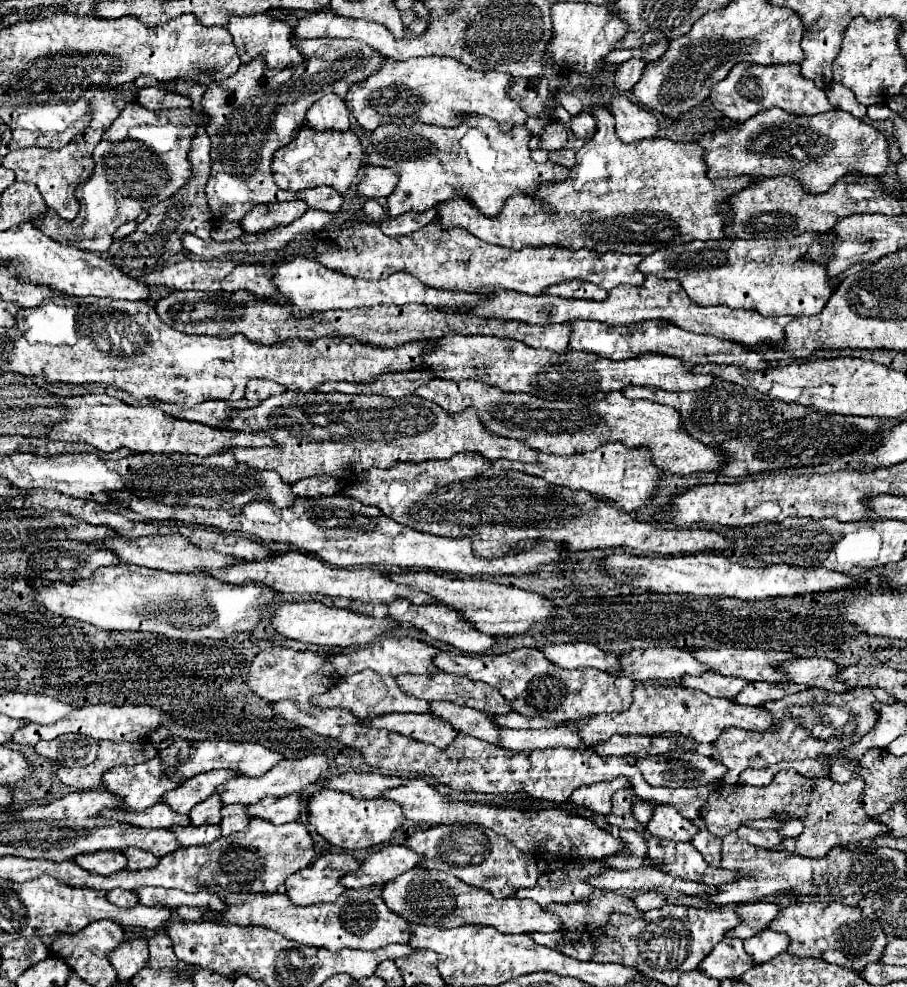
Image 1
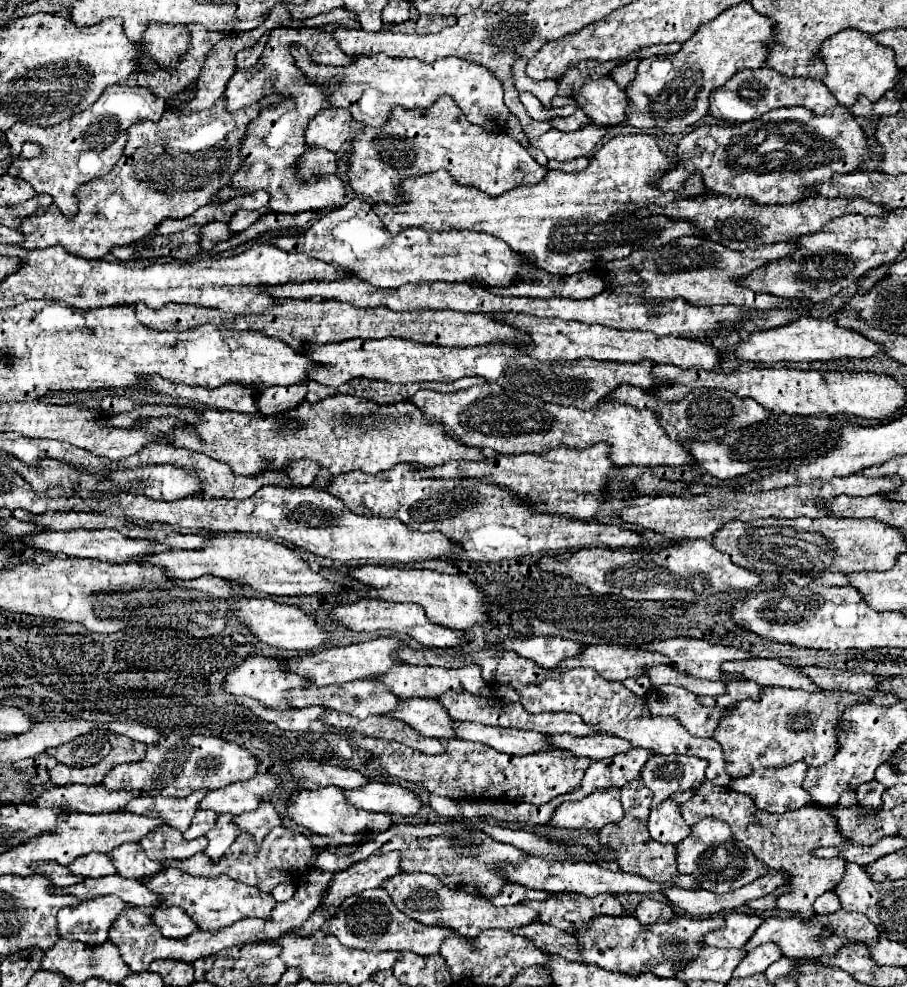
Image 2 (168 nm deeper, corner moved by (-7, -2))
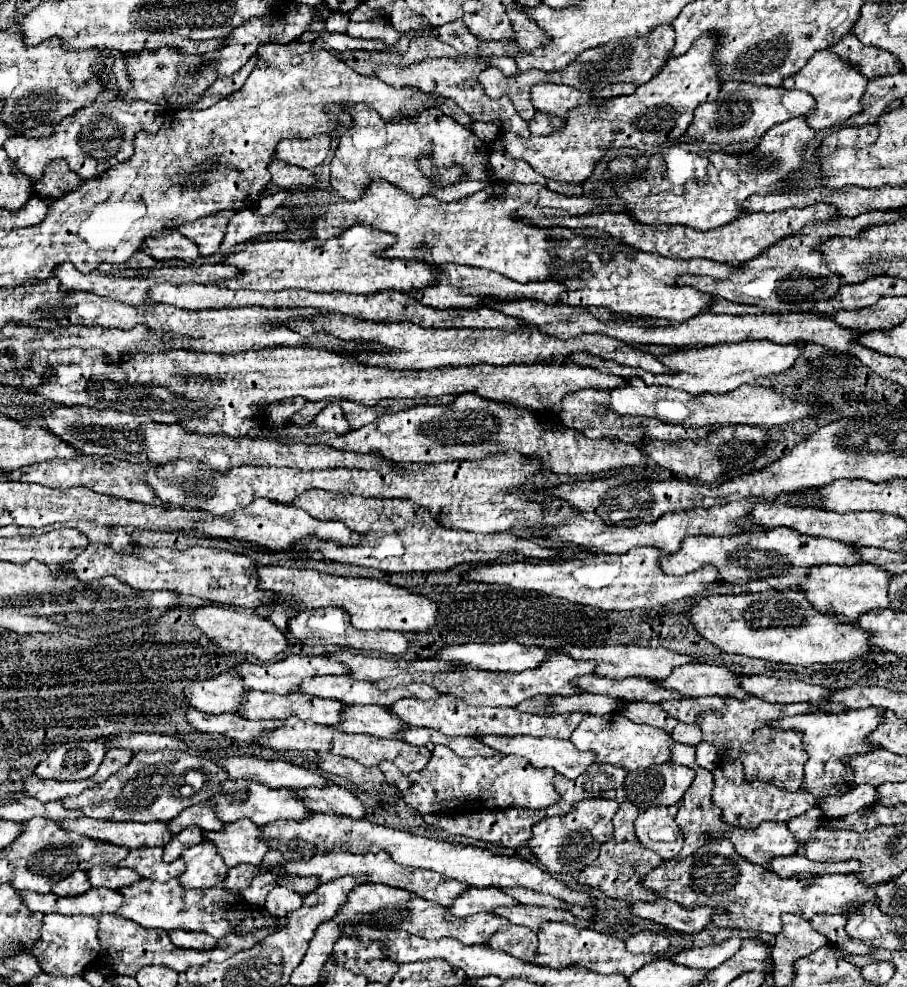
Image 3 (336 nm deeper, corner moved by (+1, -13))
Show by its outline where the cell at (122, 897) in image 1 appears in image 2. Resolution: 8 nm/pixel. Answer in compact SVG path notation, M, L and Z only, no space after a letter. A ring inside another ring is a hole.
M98 896L76 908L62 908L62 912L58 912L58 932L62 938L98 946L108 940L112 922L126 906L128 904L118 900L118 896Z

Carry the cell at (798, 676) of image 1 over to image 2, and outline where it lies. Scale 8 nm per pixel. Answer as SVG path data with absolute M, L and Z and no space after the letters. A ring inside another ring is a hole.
M744 660L734 664L724 664L724 672L738 672L746 680L754 680L762 686L782 686L782 688L800 688L806 692L818 692L820 688L796 666L786 666L780 660Z

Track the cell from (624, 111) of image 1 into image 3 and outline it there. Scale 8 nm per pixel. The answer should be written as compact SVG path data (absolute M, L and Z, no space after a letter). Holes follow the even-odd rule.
M540 83L540 85L532 87L530 99L538 111L550 113L560 119L566 119L566 113L570 109L584 103L578 89L566 87L566 85L550 85L550 83Z

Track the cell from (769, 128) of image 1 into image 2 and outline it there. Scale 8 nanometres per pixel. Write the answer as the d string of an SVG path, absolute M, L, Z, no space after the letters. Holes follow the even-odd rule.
M836 106L832 112L828 114L822 114L822 116L814 116L810 110L806 108L776 108L776 110L770 110L764 114L764 118L758 118L758 120L750 120L750 122L742 122L742 124L734 124L734 126L698 126L694 128L690 134L686 134L682 140L680 140L680 156L678 156L678 168L666 172L664 178L660 178L658 186L662 190L678 190L682 188L684 180L690 178L694 172L702 172L702 178L704 178L704 184L708 188L708 192L712 194L726 194L728 198L738 198L738 196L748 196L750 200L756 200L756 202L762 202L762 204L790 204L790 202L798 202L798 200L804 200L808 198L814 188L818 184L824 184L824 182L830 182L832 176L836 172L844 174L844 172L854 172L854 170L860 170L860 166L866 162L866 156L870 154L870 146L868 146L868 138L864 134L864 130L860 128L860 124L856 122L856 118L852 116L852 112L848 108L842 108L842 106Z

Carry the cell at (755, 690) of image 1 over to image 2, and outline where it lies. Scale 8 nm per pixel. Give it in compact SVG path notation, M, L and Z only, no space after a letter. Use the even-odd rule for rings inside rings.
M742 680L742 682L726 682L728 690L726 694L722 696L700 696L700 702L702 704L708 704L708 706L724 706L724 708L730 708L734 706L736 702L742 702L742 700L758 700L758 696L762 694L764 686L752 682L752 680Z

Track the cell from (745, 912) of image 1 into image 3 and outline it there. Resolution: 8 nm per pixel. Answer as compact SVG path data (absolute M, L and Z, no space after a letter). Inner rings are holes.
M728 939L722 945L710 945L704 949L684 949L678 951L672 961L678 965L686 965L690 969L716 969L720 963L724 963L726 959L730 959L738 947L740 947L740 939Z

